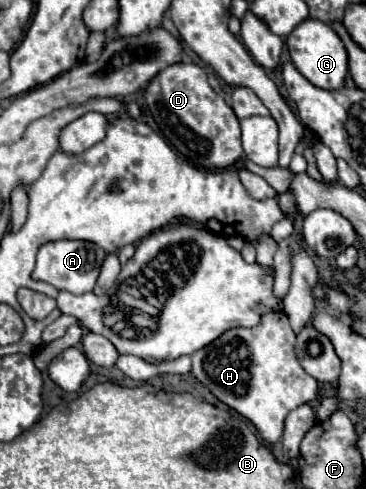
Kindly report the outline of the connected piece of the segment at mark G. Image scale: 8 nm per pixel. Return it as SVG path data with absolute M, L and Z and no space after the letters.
M307 19L295 27L295 31L287 37L287 47L291 53L293 65L315 85L321 89L339 89L345 85L347 77L347 49L339 35L327 23L319 23L317 19Z

